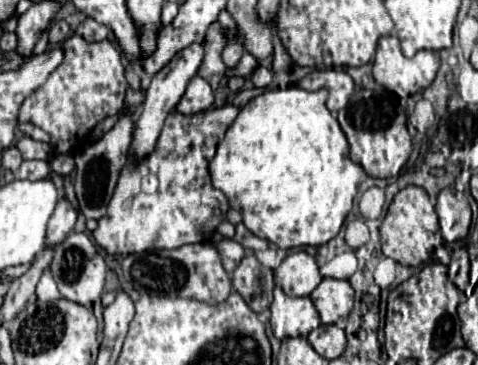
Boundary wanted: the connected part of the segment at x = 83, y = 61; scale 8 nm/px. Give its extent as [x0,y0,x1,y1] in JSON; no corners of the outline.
[19,34,125,154]

